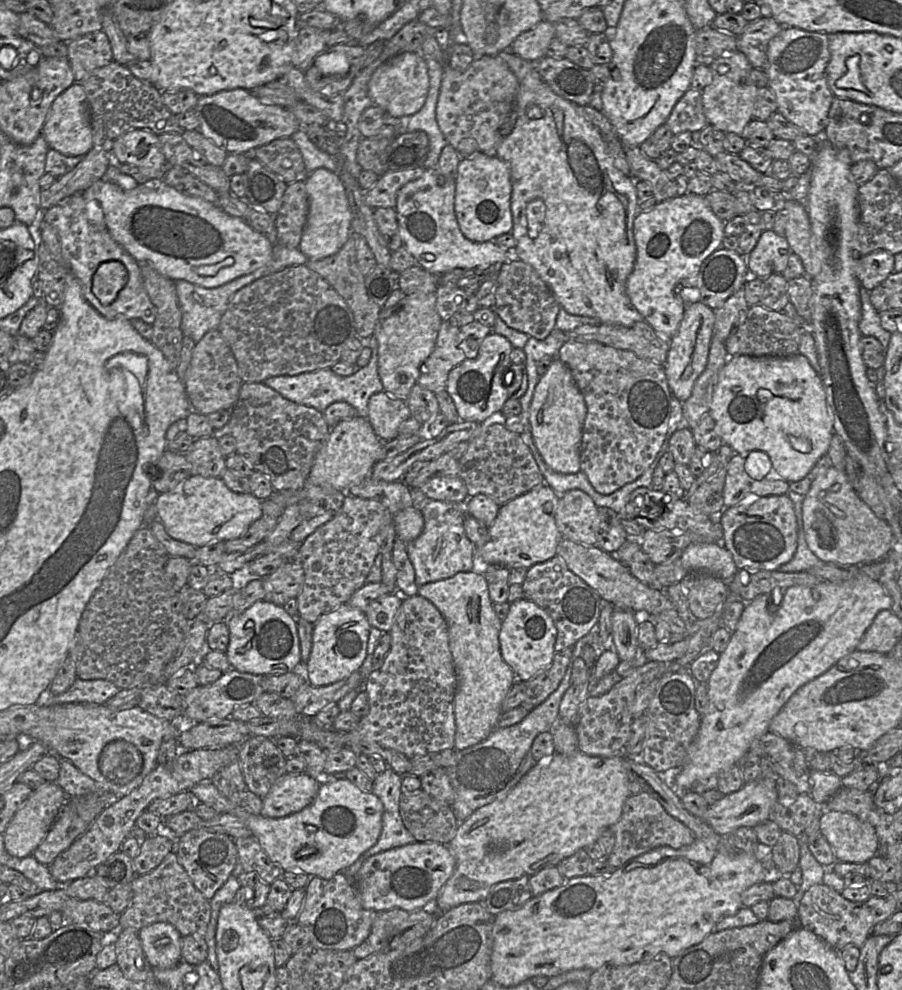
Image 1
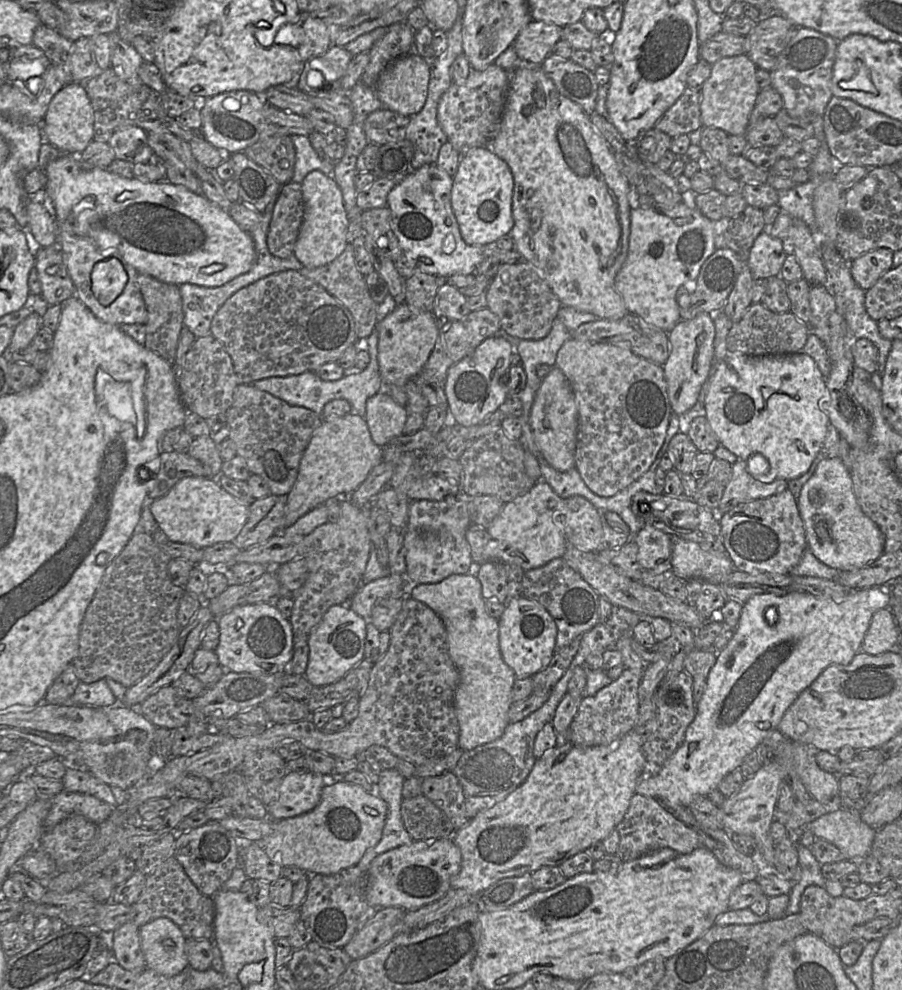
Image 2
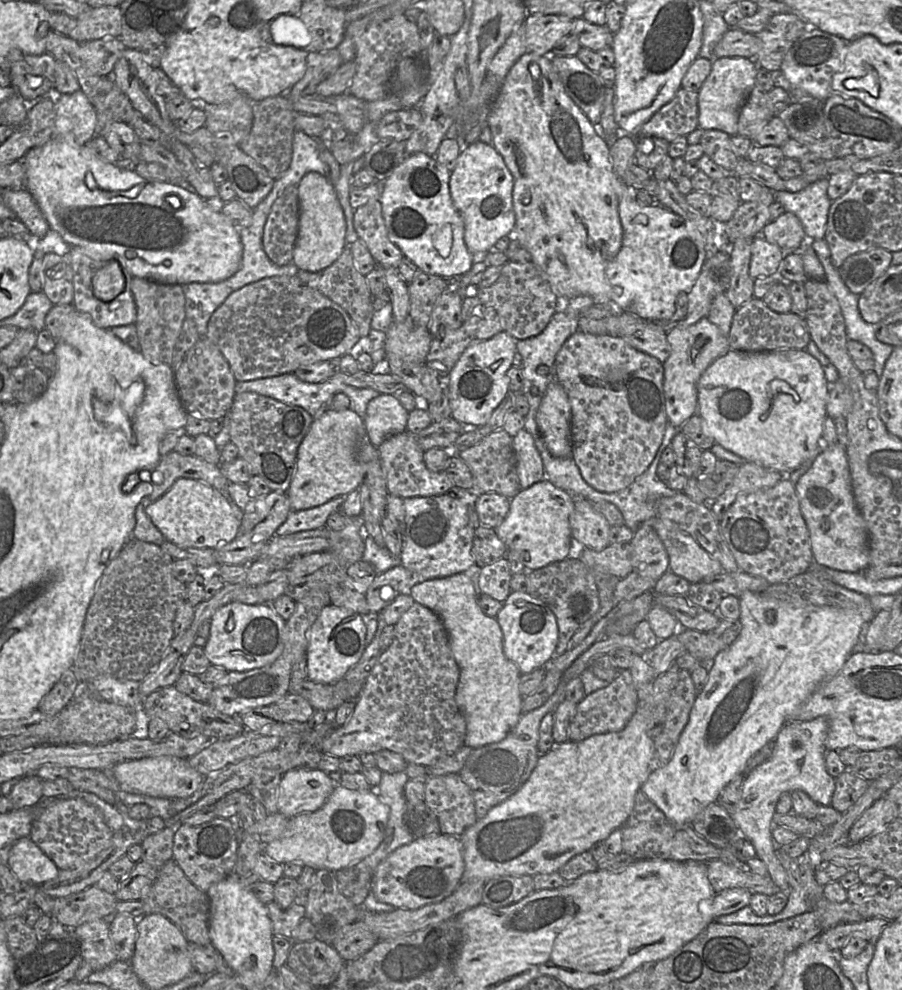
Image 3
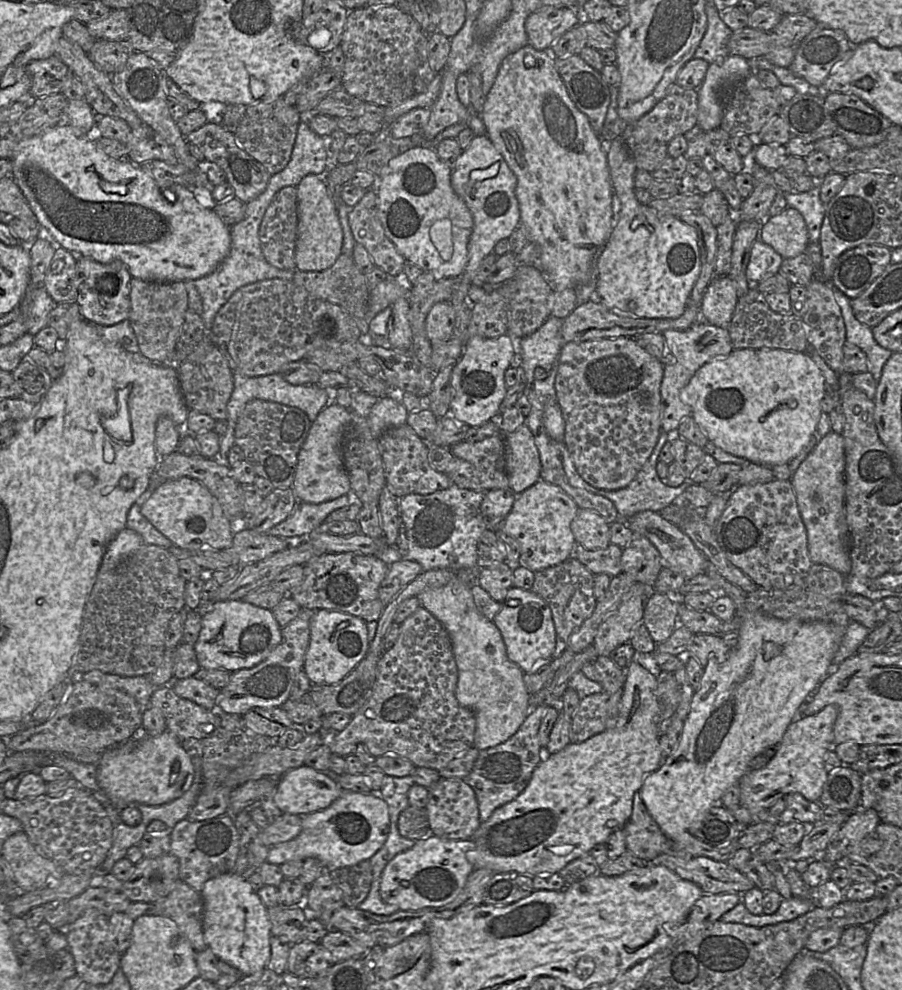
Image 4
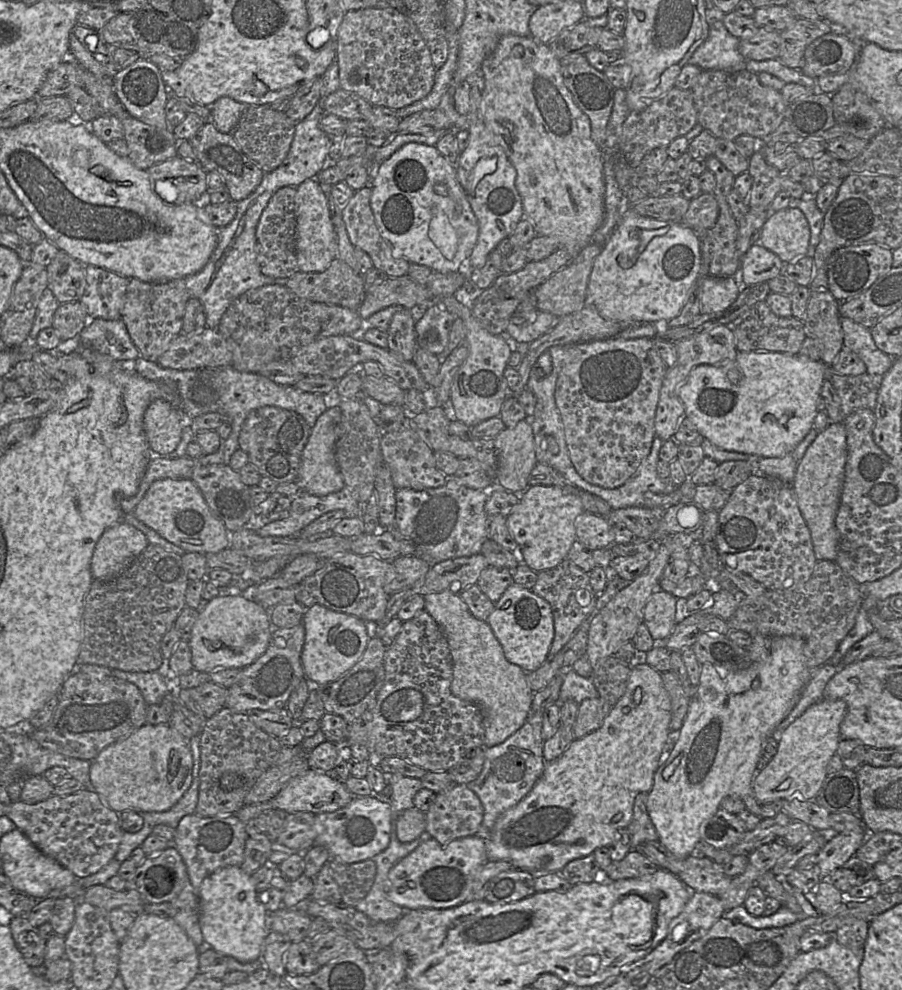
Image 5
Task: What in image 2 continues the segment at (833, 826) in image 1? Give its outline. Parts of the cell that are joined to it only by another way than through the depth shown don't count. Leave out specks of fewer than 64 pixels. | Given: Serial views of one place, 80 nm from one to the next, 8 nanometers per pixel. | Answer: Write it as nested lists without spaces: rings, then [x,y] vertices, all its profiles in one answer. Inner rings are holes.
[[[857,810],[829,811],[806,827],[816,838],[835,845],[844,860],[861,860],[870,855],[876,835],[876,829],[863,822]]]

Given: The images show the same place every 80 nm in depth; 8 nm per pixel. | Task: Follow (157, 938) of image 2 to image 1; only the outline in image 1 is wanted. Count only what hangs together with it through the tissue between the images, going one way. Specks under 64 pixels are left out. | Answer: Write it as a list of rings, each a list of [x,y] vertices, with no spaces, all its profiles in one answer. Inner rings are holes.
[[[156,922],[141,928],[138,937],[152,967],[167,969],[181,960],[181,934],[167,922]]]

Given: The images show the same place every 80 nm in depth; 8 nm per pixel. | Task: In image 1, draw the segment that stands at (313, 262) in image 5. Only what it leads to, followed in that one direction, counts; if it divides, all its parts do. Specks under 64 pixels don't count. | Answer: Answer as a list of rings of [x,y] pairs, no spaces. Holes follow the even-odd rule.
[[[326,168],[310,173],[305,180],[308,214],[298,249],[310,260],[335,254],[352,234],[351,212],[345,187],[340,177]]]

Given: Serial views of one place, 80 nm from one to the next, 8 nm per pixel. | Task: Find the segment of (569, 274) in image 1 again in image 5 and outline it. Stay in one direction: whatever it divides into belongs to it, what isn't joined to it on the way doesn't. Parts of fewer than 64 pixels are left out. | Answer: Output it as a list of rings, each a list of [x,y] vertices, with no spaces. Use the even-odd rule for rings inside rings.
[[[509,34],[503,36],[494,51],[483,61],[481,66],[484,88],[482,91],[483,113],[495,141],[504,149],[510,162],[516,169],[515,186],[523,204],[523,217],[526,217],[535,229],[535,236],[554,236],[559,241],[559,248],[564,248],[575,258],[579,252],[591,243],[591,238],[604,219],[605,183],[601,148],[591,137],[590,120],[576,105],[571,92],[564,83],[560,60],[551,52],[548,44],[537,42],[531,36]]]

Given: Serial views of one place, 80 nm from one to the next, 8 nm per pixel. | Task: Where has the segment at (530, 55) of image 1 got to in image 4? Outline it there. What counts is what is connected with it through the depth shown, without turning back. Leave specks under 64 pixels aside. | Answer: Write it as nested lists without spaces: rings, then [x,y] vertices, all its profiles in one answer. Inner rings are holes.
[[[544,6],[525,21],[528,44],[536,50],[549,50],[564,33],[581,22],[581,13],[569,8]]]

